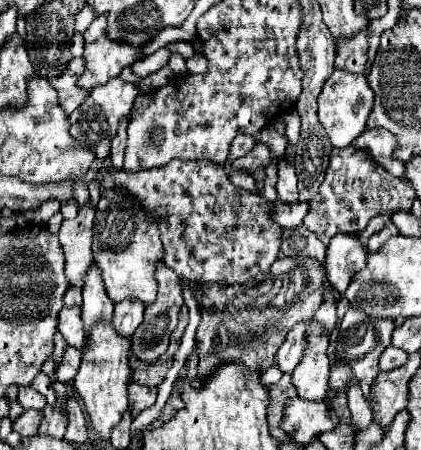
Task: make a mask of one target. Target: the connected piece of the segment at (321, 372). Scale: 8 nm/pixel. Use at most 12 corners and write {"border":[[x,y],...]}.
{"border":[[313,319],[291,379],[297,395],[321,401],[329,381],[329,333]]}

